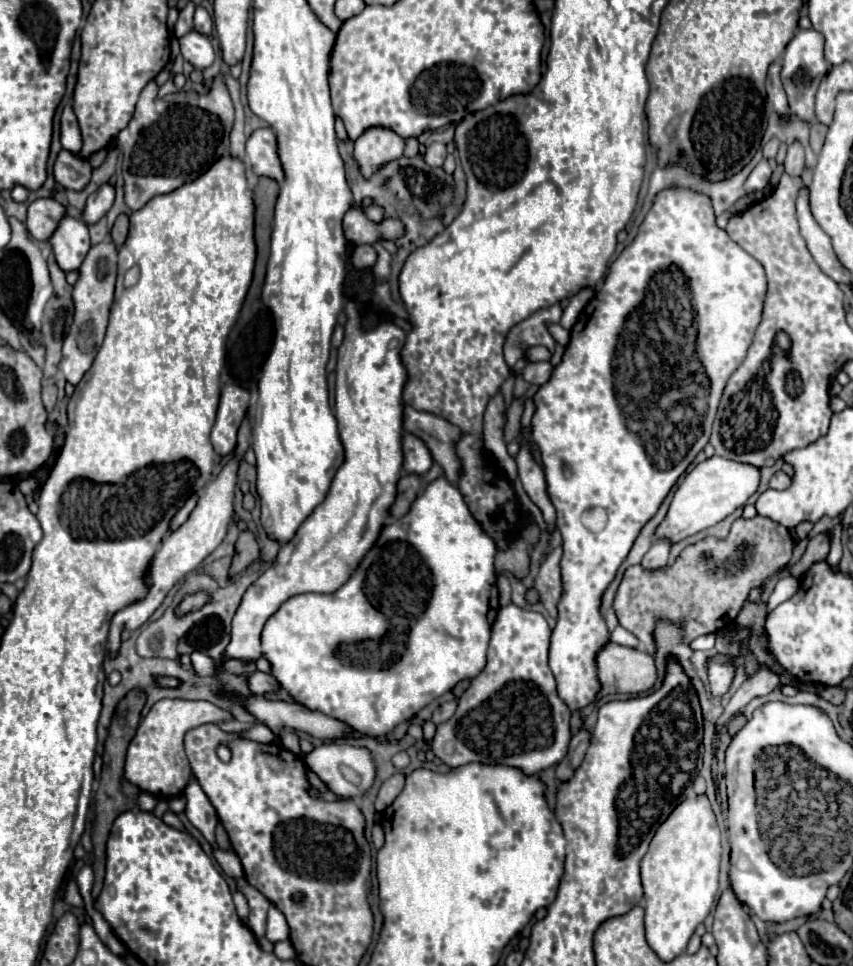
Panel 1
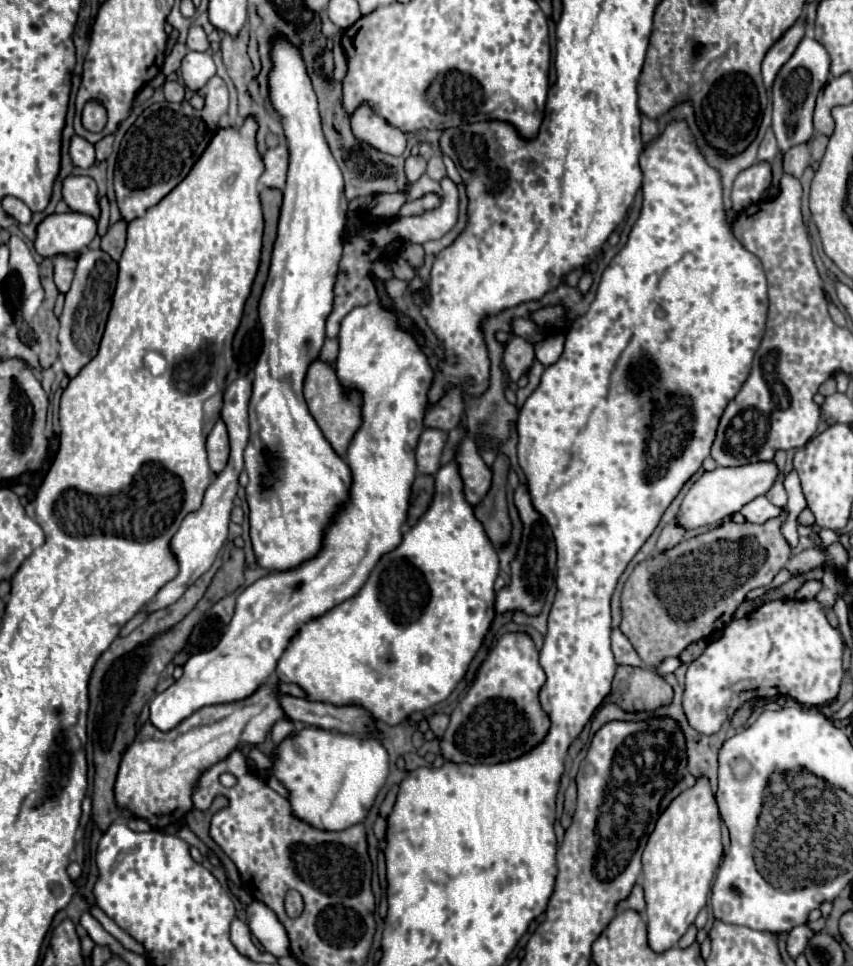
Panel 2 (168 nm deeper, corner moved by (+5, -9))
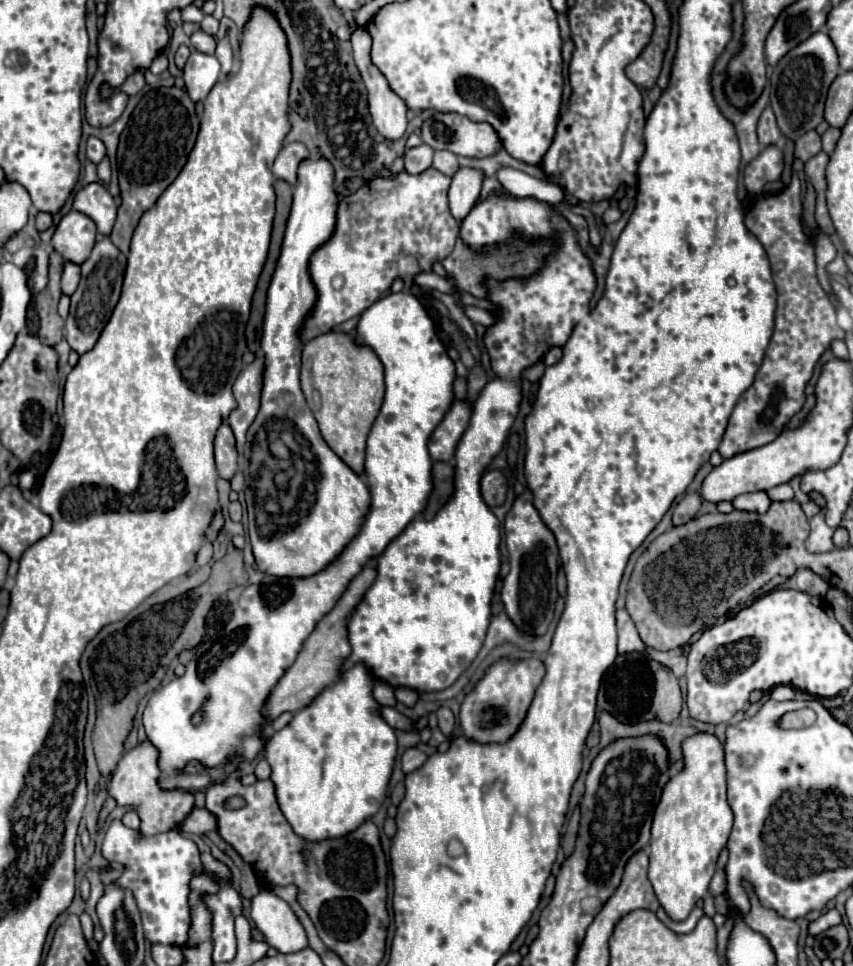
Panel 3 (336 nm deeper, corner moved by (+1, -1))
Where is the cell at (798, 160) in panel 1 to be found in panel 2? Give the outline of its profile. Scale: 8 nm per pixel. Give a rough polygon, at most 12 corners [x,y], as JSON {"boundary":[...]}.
{"boundary":[[807,143],[783,155],[783,171],[801,177],[809,163]]}

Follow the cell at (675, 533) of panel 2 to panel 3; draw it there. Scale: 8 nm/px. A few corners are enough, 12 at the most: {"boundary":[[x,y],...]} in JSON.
{"boundary":[[699,493],[685,495],[673,511],[673,525],[685,525],[701,507]]}

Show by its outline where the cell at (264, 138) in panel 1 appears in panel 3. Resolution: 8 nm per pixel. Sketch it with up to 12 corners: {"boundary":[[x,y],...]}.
{"boundary":[[303,143],[285,145],[273,165],[273,175],[291,185],[297,165],[309,155]]}

